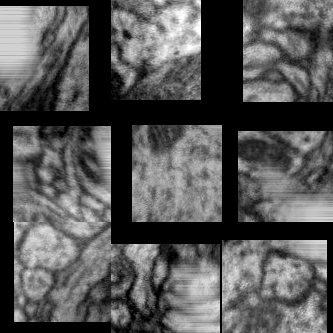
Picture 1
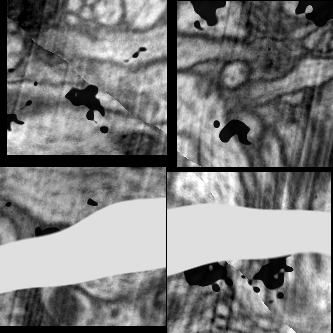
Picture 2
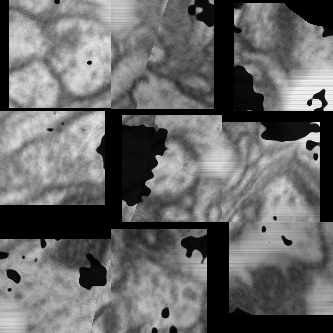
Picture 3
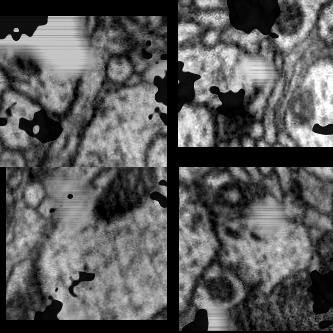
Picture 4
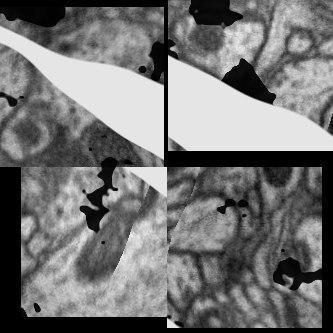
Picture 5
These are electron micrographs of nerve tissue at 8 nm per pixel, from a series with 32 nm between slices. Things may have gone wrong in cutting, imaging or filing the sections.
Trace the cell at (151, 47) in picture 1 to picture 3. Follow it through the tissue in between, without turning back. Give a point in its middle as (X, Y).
(156, 299)

